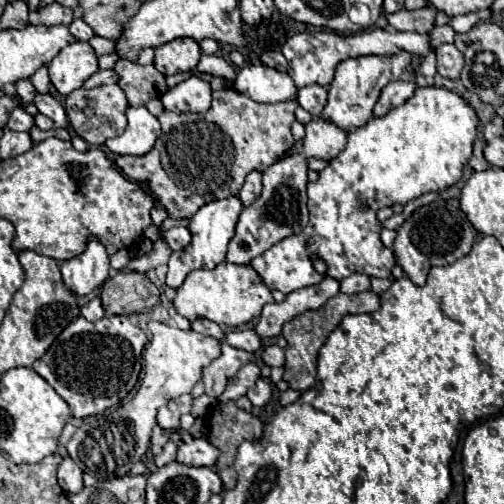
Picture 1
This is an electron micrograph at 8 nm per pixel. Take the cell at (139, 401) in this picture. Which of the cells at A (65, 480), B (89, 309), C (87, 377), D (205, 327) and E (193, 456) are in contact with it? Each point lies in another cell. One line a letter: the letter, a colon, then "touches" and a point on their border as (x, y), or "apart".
A: touches (76, 464)
B: apart
C: touches (132, 392)
D: touches (206, 334)
E: apart

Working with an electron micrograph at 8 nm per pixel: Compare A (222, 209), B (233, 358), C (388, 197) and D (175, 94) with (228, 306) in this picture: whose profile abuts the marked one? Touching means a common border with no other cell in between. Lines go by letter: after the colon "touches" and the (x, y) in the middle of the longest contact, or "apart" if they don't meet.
A: touches (200, 268)
B: apart
C: touches (260, 277)
D: apart

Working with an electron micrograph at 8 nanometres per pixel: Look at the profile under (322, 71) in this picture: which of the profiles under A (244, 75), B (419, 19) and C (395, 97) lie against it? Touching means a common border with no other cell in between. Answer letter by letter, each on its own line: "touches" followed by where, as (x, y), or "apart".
A: touches (292, 79)
B: touches (409, 31)
C: apart

